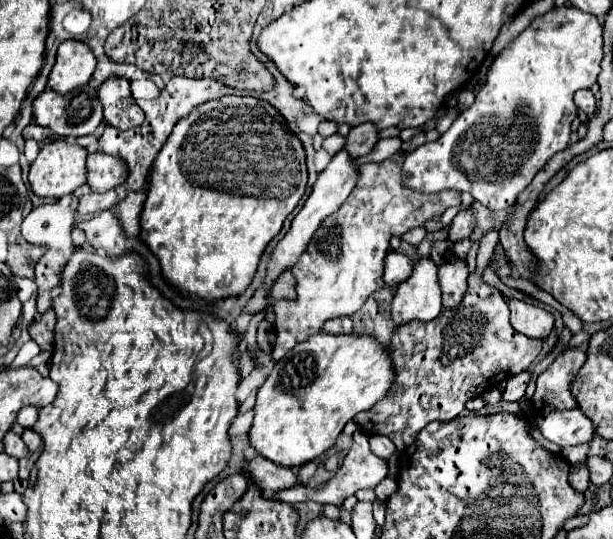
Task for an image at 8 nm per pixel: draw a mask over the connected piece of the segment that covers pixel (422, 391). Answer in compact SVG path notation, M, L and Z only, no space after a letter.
M480 242L478 268L468 276L468 292L462 308L442 310L432 322L410 322L398 326L390 340L388 352L394 364L394 384L388 394L376 402L368 412L360 412L354 420L368 436L388 436L396 450L408 448L416 434L430 422L454 420L468 400L480 396L484 390L502 380L528 370L542 348L542 340L532 340L516 332L510 324L510 310L506 298L480 280L494 252L492 242Z

